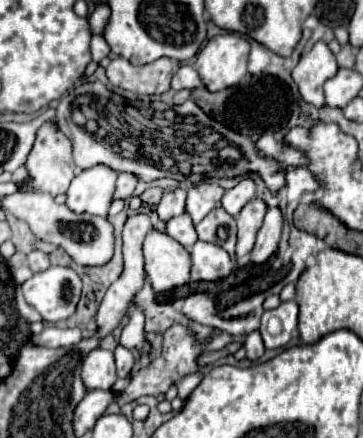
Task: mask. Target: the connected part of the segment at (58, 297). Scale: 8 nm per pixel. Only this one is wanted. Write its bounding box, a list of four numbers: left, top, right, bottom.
[21,266,81,324]

